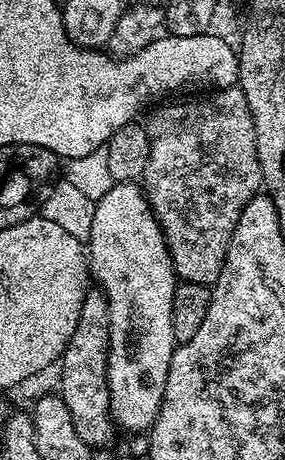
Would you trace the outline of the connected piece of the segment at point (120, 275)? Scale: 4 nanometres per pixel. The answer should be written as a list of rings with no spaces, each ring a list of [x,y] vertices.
[[[120,181],[115,183],[111,190],[106,191],[93,211],[93,227],[89,231],[85,242],[85,252],[89,258],[89,273],[93,278],[94,284],[103,290],[103,294],[107,296],[109,303],[109,351],[107,352],[107,386],[111,392],[111,416],[115,418],[116,426],[120,430],[128,429],[131,433],[139,433],[150,430],[154,425],[159,408],[161,407],[161,399],[165,395],[165,379],[169,375],[169,363],[173,359],[177,342],[173,335],[173,295],[175,294],[175,286],[177,278],[175,268],[171,262],[171,256],[167,250],[167,240],[163,234],[163,228],[159,225],[159,220],[155,217],[155,212],[151,210],[151,205],[147,202],[147,197],[143,194],[142,188],[134,181]]]

